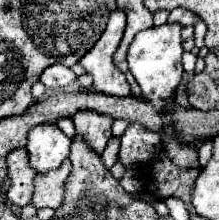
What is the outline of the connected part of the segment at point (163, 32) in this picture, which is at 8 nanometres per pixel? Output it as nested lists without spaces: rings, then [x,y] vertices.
[[[162,24],[152,26],[150,30],[142,30],[130,44],[128,50],[128,64],[130,72],[134,74],[136,82],[142,88],[146,100],[154,102],[160,112],[166,112],[166,106],[174,102],[174,94],[182,82],[182,38],[180,38],[180,24]]]

